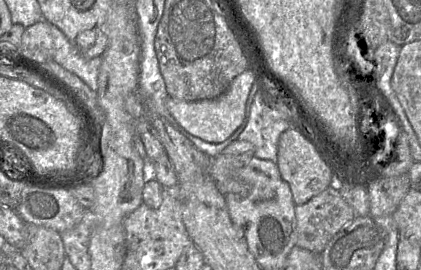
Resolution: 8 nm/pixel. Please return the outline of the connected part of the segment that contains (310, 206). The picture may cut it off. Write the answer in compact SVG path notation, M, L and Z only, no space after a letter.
M333 186L317 196L311 198L303 205L295 206L296 217L296 246L307 249L313 253L321 254L331 238L342 227L355 218L352 207L343 199Z

